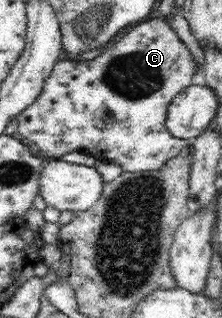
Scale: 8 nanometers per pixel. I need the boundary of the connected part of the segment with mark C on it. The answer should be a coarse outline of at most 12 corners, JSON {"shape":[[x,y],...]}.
{"shape":[[160,16],[57,61],[16,136],[162,170],[169,104],[201,78]]}

